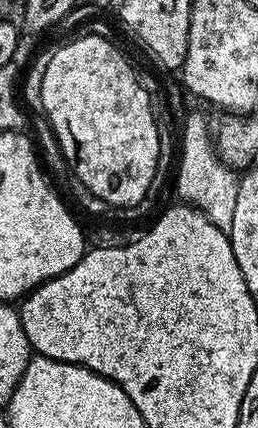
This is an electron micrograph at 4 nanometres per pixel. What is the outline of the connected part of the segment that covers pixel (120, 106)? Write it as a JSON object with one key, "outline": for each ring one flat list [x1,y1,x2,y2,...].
{"outline":[[87,33,57,47,43,75,40,110,49,118,62,153,73,154,72,178,102,198,110,208,124,209,143,201,151,185,159,161,159,123,153,120,148,89,137,80,132,65,114,43,112,38]]}

